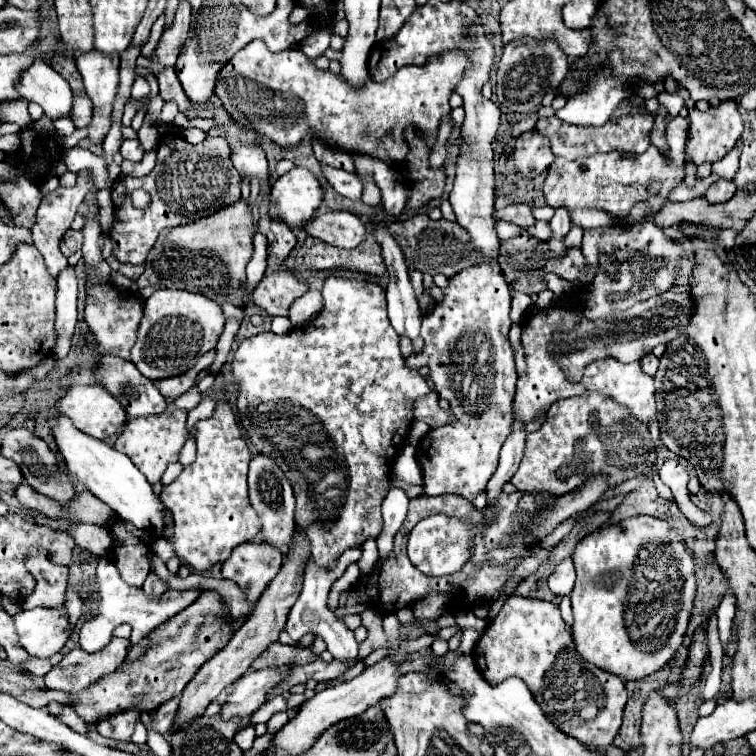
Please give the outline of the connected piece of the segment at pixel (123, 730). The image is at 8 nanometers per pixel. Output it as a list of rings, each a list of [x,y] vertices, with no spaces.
[[[135,708],[111,714],[111,716],[103,716],[97,724],[97,730],[101,736],[105,738],[113,738],[113,740],[131,740],[133,734],[133,726],[135,726],[135,718],[139,716],[139,712]]]

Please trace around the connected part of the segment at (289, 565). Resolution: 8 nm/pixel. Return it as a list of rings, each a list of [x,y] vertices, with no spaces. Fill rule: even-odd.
[[[295,532],[295,552],[291,552],[291,560],[283,562],[279,576],[275,576],[275,580],[271,580],[271,584],[267,586],[267,592],[263,592],[263,596],[259,598],[259,604],[255,606],[255,612],[235,632],[235,636],[229,640],[229,644],[223,650],[219,650],[211,660],[207,660],[199,668],[199,672],[191,678],[191,682],[185,686],[185,690],[181,694],[179,716],[173,724],[173,728],[181,728],[195,716],[201,716],[205,712],[205,706],[209,702],[213,702],[213,698],[223,688],[227,688],[235,680],[239,680],[251,668],[253,660],[259,654],[263,654],[263,650],[267,650],[271,642],[275,642],[279,638],[279,632],[285,628],[285,622],[287,622],[287,612],[295,604],[295,596],[299,596],[299,574],[303,576],[303,556],[309,556],[309,554],[311,552],[307,548],[307,540],[303,540],[303,536],[299,536],[299,532]]]

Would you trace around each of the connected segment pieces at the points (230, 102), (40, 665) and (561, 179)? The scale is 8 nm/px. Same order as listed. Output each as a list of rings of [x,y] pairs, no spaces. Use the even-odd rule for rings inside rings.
[[[253,40],[245,48],[241,48],[219,72],[215,82],[215,96],[221,100],[223,108],[233,116],[237,124],[243,124],[249,130],[269,138],[279,148],[295,148],[309,136],[313,130],[313,138],[329,144],[333,148],[351,152],[351,154],[365,154],[371,158],[379,158],[389,166],[405,162],[411,146],[405,140],[405,128],[415,128],[427,148],[431,150],[437,142],[437,130],[443,116],[451,114],[449,96],[455,88],[455,80],[467,68],[467,58],[463,52],[445,52],[443,56],[429,60],[423,68],[421,66],[403,66],[395,76],[387,78],[385,82],[375,82],[367,78],[361,86],[351,86],[341,74],[333,74],[331,70],[319,70],[301,50],[289,48],[283,52],[271,52],[263,40]]]
[[[55,654],[55,656],[45,658],[45,660],[41,660],[41,658],[29,658],[27,672],[35,674],[35,676],[45,676],[61,658],[63,658],[63,654]]]
[[[675,116],[667,130],[665,140],[669,146],[669,154],[663,154],[657,146],[649,146],[643,154],[625,154],[619,150],[611,150],[605,154],[593,154],[579,160],[555,158],[555,164],[547,172],[545,180],[545,202],[553,208],[565,206],[569,210],[575,208],[601,208],[615,216],[621,226],[627,226],[625,218],[629,216],[631,206],[637,200],[645,200],[651,206],[651,212],[659,210],[671,188],[675,188],[685,176],[683,168],[683,148],[687,140],[689,118]]]

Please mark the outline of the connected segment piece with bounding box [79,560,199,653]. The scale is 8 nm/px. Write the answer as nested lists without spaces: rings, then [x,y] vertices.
[[[101,560],[97,566],[97,612],[89,614],[79,630],[79,642],[81,648],[88,653],[95,653],[102,650],[111,640],[115,628],[123,623],[129,623],[132,627],[131,642],[137,644],[139,640],[143,640],[149,632],[153,632],[159,624],[163,624],[165,620],[171,620],[175,614],[179,614],[181,610],[185,610],[191,602],[197,600],[199,590],[167,590],[161,598],[147,598],[143,594],[141,588],[129,586],[121,580],[119,570],[115,568],[113,562]]]

